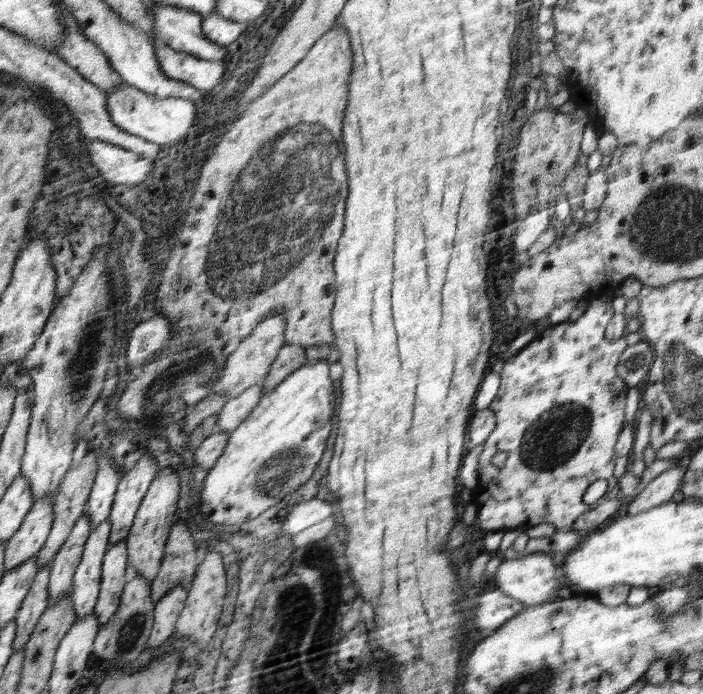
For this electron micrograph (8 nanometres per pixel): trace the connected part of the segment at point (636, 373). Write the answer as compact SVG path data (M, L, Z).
M646 341L630 345L622 353L621 362L618 363L617 373L626 384L636 387L636 384L648 374L654 362L653 347Z

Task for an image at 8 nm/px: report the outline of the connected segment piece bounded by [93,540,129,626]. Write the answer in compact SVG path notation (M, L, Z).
M125 540L108 548L101 567L101 585L93 614L100 626L106 625L113 618L121 604L125 590L126 568L129 565L129 545Z

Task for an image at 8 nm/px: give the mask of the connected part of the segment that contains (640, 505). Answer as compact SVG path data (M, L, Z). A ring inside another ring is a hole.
M676 464L654 478L628 506L627 515L632 517L671 501L673 494L680 489L686 471L686 467Z

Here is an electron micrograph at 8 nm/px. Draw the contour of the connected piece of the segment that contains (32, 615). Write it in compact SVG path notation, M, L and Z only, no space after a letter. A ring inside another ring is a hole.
M52 564L42 568L33 584L26 602L22 605L17 616L18 638L15 641L15 650L25 648L32 639L38 623L42 620L47 609L48 581Z

